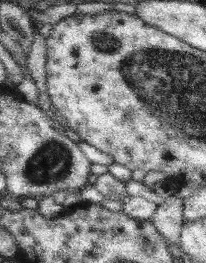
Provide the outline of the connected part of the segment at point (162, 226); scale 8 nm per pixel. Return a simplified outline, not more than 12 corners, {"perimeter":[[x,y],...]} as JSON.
{"perimeter":[[176,199],[157,206],[151,222],[168,244],[179,245],[185,222]]}

